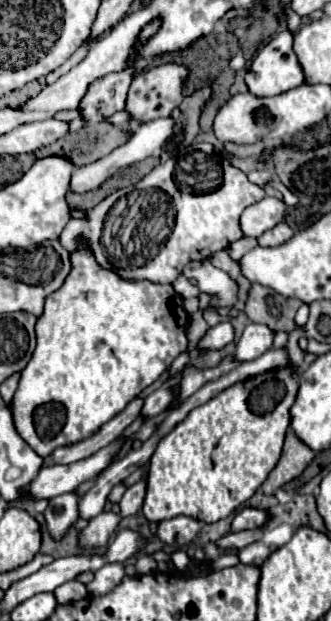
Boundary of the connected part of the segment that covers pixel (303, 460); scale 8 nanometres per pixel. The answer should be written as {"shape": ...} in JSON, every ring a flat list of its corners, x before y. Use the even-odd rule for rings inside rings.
{"shape":[[290,428,286,432,286,442,284,442,282,458,276,464,276,468,270,472,266,482,262,484,262,490,266,494,274,494,276,488,280,488,286,482,298,478,302,474,302,470,312,462,312,458,314,458,314,452]]}

